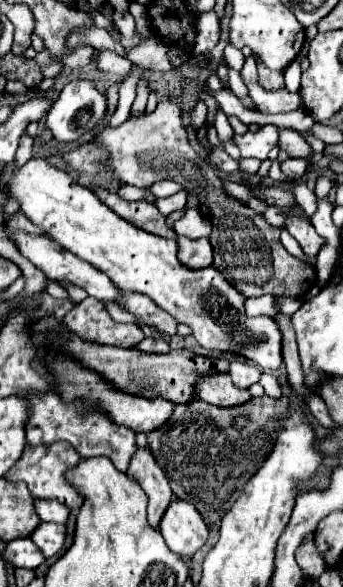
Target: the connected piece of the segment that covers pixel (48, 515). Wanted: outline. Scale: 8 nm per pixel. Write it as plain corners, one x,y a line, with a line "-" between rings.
34,500
36,512
42,518
42,522
56,522
56,524
66,524
70,510
62,506
56,500

